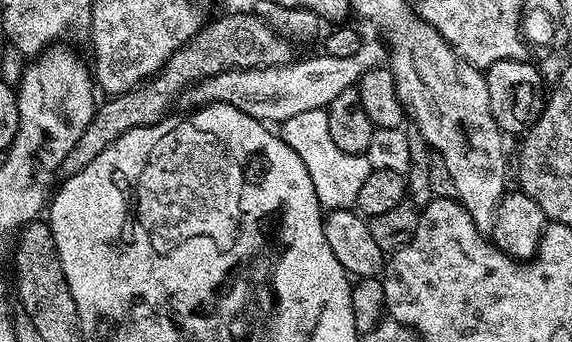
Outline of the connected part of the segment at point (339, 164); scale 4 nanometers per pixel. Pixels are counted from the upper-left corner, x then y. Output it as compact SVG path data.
M325 108L296 114L280 125L279 135L303 160L303 166L311 176L311 186L315 188L315 194L319 198L322 209L353 208L359 198L363 181L374 169L369 165L369 160L364 154L347 154L347 150L339 150L339 146L335 146L327 126L328 117L328 111Z

